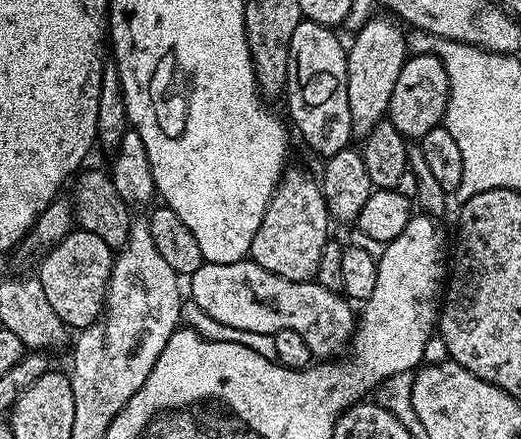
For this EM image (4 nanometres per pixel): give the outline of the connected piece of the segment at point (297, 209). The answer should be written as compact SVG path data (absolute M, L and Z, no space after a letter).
M288 171L275 185L265 218L261 218L257 234L253 234L250 259L274 276L314 281L321 250L329 239L327 224L329 217L320 181L307 172Z

